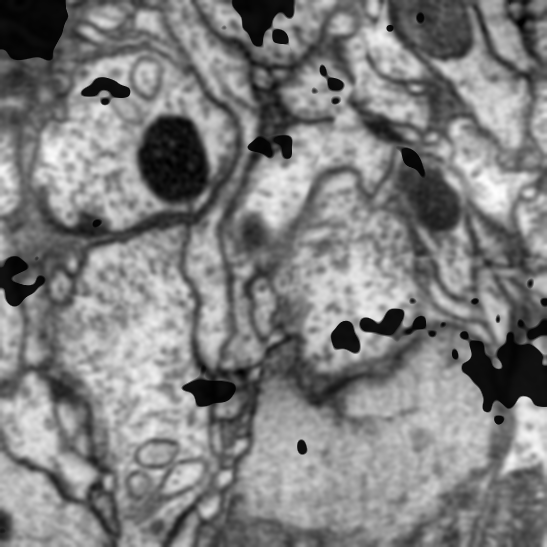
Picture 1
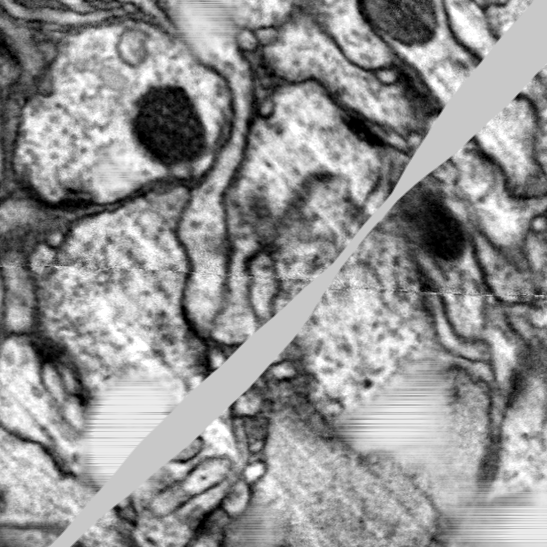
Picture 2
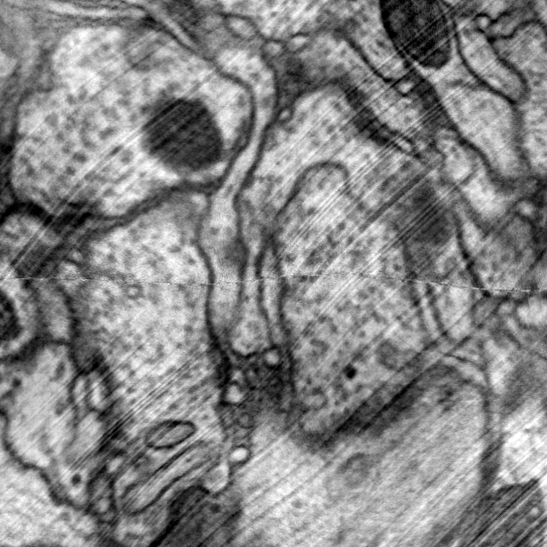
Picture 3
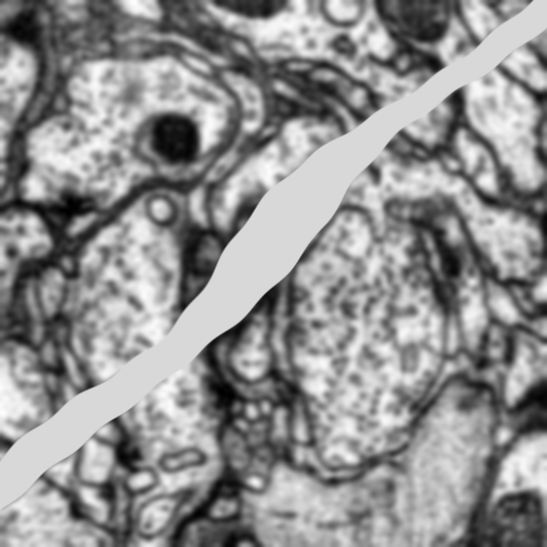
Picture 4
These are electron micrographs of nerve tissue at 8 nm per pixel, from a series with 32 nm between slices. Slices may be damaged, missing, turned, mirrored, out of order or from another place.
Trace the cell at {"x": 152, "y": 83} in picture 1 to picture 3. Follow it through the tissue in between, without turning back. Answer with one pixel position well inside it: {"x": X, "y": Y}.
{"x": 137, "y": 51}

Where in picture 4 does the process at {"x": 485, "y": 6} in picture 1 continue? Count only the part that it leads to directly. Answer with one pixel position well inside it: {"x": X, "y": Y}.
{"x": 522, "y": 63}

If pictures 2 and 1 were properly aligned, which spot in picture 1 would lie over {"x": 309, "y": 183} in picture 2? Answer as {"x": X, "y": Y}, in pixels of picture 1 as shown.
{"x": 320, "y": 175}

